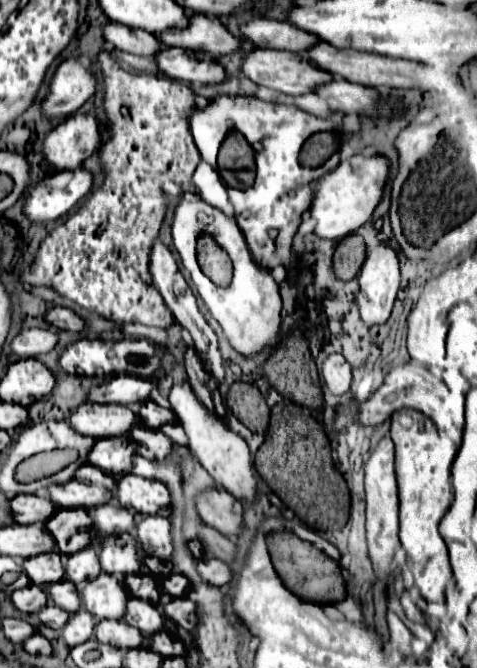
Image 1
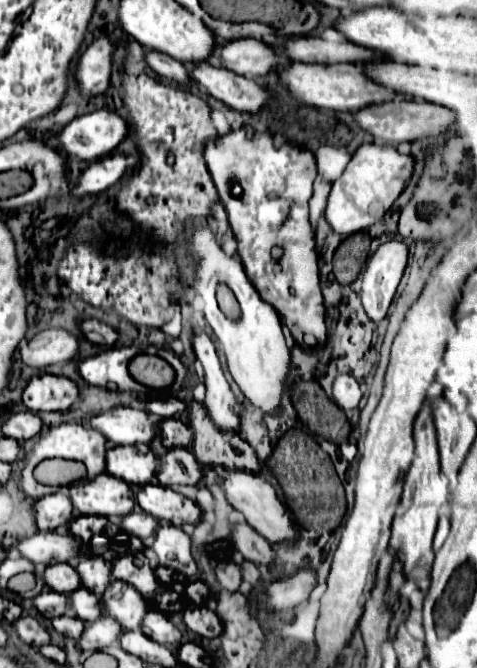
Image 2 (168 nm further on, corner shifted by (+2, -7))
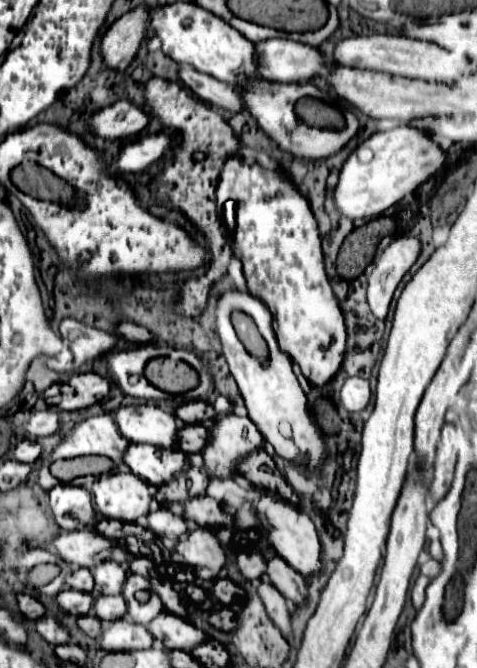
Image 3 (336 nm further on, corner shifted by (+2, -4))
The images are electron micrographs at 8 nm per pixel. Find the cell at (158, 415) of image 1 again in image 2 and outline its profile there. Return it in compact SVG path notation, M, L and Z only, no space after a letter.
M167 418L167 420L159 420L157 422L157 430L159 430L159 438L161 444L165 448L175 448L175 446L187 446L193 438L191 428L187 424L183 424L177 418Z

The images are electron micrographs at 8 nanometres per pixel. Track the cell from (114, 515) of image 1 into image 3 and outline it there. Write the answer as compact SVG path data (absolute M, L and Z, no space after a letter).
M157 509L151 511L147 515L147 527L157 533L159 537L171 539L171 541L179 541L179 537L183 537L189 531L189 523L187 519L183 519L183 515L171 511L171 509Z

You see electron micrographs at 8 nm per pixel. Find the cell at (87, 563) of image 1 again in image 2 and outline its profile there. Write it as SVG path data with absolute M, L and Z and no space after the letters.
M83 556L79 558L79 564L75 566L81 586L87 588L93 594L103 594L103 590L109 586L111 568L107 562L99 556Z

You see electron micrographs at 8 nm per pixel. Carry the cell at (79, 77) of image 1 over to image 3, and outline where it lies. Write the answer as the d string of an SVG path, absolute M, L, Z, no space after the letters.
M139 5L109 27L101 43L101 55L109 69L121 71L133 61L141 41L145 39L149 15L151 9L147 5Z

